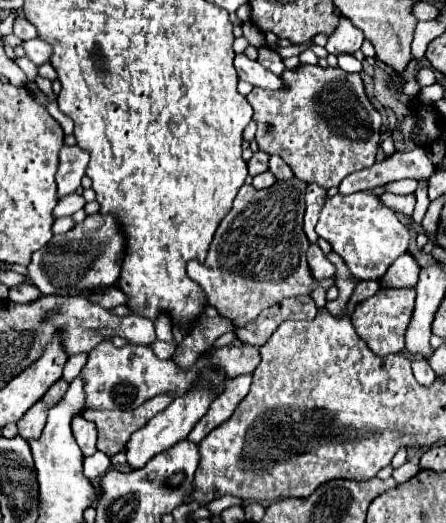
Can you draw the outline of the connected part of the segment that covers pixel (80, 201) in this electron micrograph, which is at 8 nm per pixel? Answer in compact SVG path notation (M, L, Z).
M73 192L71 196L65 196L59 200L59 204L55 206L55 216L73 216L77 210L81 210L85 206L85 198L77 192Z

